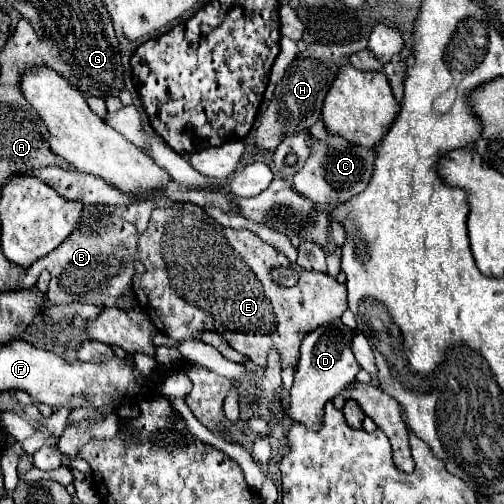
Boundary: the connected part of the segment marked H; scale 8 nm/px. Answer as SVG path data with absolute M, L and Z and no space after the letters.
M366 40L348 44L348 46L310 44L304 52L298 52L294 62L286 70L286 76L274 90L272 102L262 114L260 126L256 130L256 146L264 150L276 150L280 136L308 130L320 118L326 92L330 90L330 84L334 82L338 70L348 62L348 56L352 56L354 52L360 52L362 48L366 48Z

